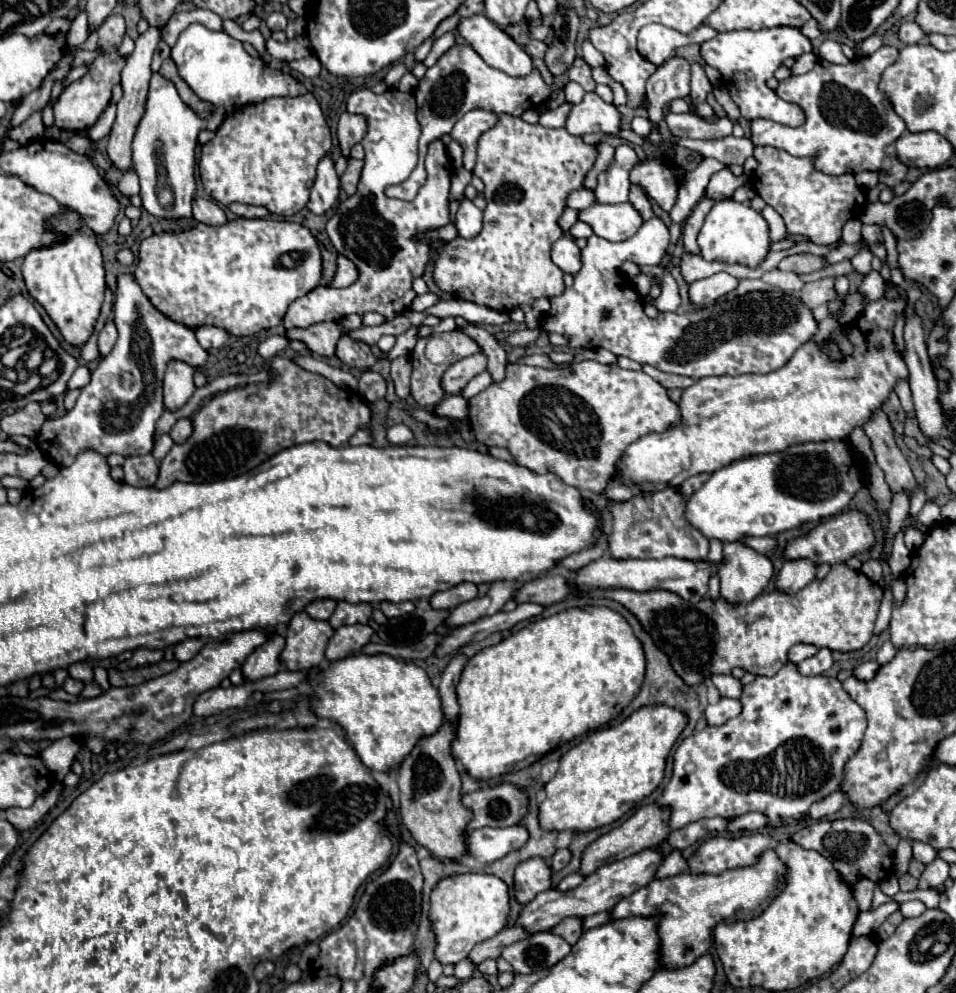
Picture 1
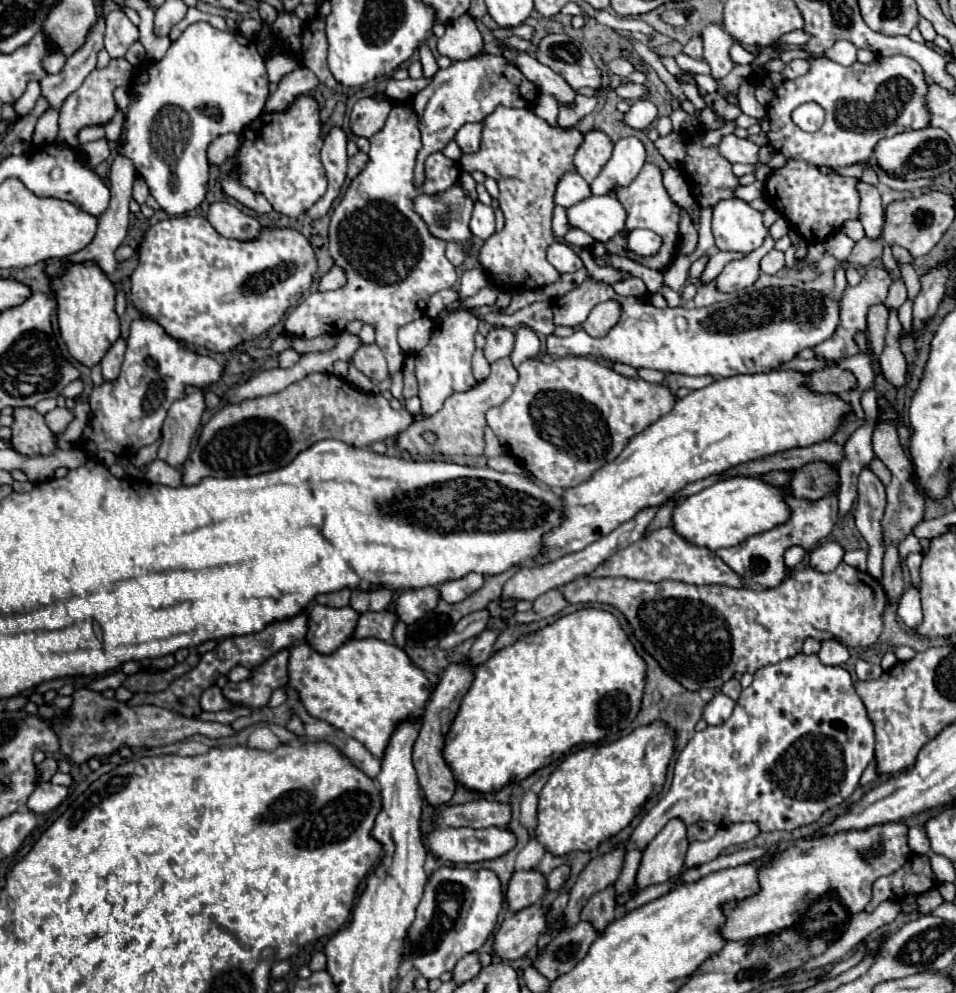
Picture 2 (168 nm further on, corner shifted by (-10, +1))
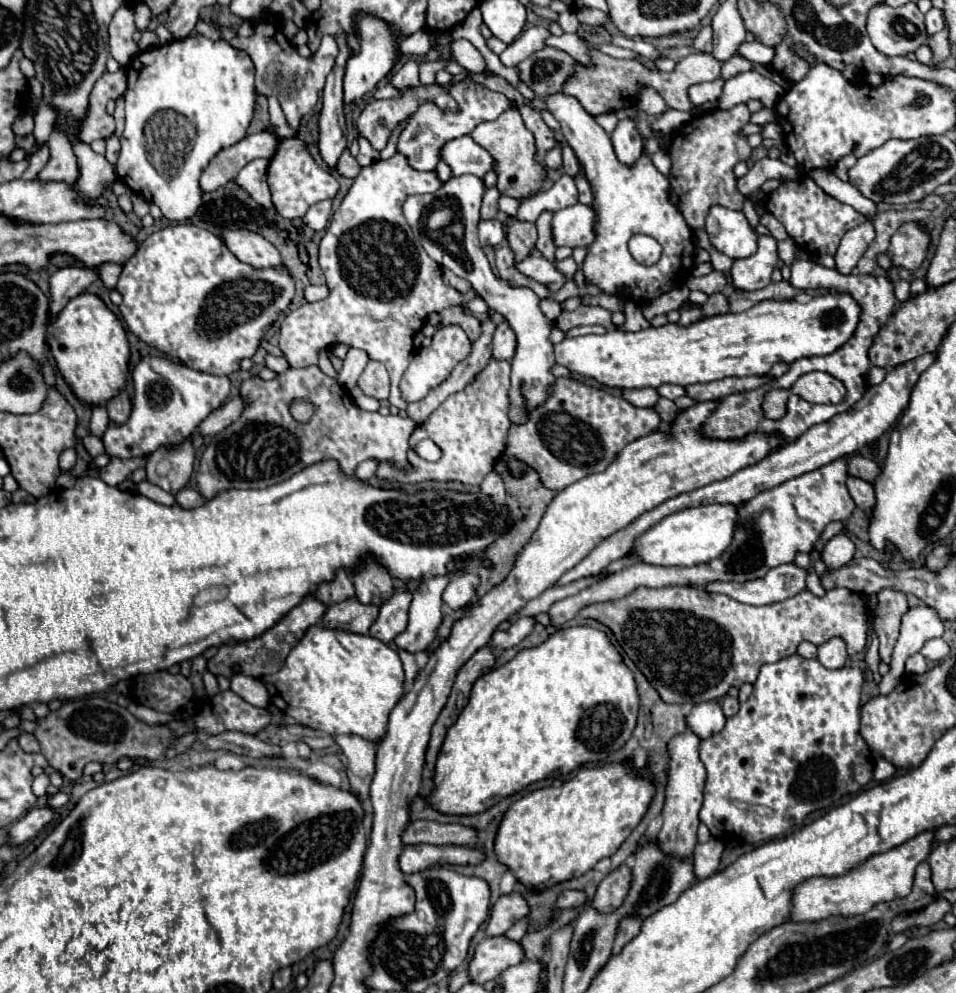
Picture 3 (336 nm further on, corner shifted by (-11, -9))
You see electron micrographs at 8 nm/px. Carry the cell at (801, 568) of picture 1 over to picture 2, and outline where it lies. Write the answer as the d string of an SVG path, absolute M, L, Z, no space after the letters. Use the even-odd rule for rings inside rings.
M824 542L810 552L808 566L826 574L826 572L832 572L842 562L842 556L844 556L844 550L840 544Z

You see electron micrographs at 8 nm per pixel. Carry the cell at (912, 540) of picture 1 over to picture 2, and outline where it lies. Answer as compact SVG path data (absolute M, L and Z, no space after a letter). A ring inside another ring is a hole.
M916 552L916 554L910 554L906 558L906 566L910 570L910 576L912 576L912 582L918 584L918 570L920 570L920 562L922 562L922 556Z

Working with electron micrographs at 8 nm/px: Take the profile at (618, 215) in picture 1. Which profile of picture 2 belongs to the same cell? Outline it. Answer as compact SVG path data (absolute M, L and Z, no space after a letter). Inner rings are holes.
M614 194L590 196L568 208L568 222L574 228L588 232L594 240L606 242L626 228L626 210Z

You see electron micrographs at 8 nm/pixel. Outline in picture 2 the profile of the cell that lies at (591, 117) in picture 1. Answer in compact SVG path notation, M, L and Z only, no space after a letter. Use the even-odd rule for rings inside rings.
M638 100L630 106L630 110L624 114L622 122L634 130L646 130L654 120L656 120L658 112L656 106L648 100Z

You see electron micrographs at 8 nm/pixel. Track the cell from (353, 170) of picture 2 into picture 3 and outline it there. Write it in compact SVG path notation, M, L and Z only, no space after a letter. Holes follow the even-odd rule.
M345 150L345 152L343 152L343 156L339 158L339 162L337 162L335 170L337 170L341 176L347 176L347 178L355 178L355 176L359 174L361 166L359 166L359 164L357 164L357 160L355 160L355 158L349 154L349 150Z

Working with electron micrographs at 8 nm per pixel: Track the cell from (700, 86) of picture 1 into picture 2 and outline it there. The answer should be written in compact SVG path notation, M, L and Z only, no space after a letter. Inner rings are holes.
M708 24L702 30L702 42L704 42L704 62L710 66L712 78L722 80L726 74L734 68L734 64L728 58L728 50L734 44L734 38L718 24Z

